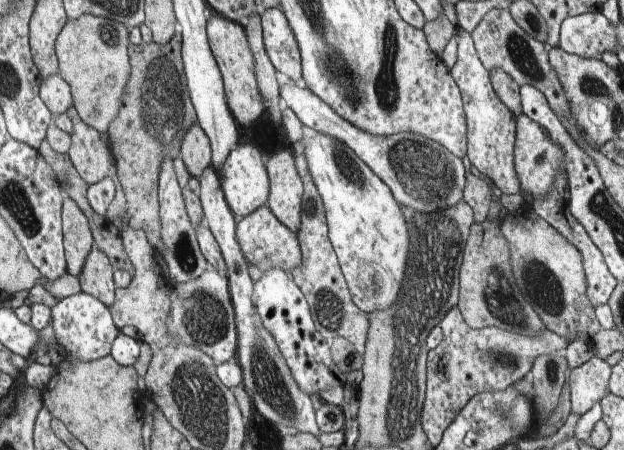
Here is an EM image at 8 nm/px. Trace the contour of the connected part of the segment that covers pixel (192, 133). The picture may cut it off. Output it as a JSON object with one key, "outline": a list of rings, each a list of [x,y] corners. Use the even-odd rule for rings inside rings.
{"outline":[[[196,121],[184,134],[179,158],[184,160],[192,177],[199,179],[200,174],[211,165],[211,141]]]}

